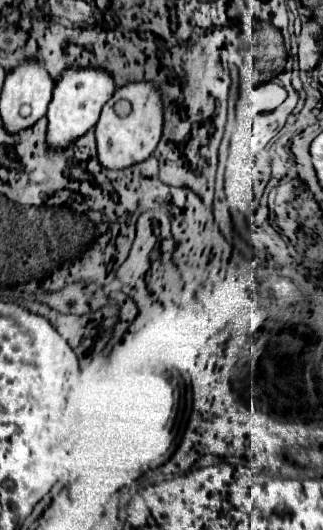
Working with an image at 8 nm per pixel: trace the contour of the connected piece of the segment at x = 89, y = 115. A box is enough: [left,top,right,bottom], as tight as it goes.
[47,68,115,150]

